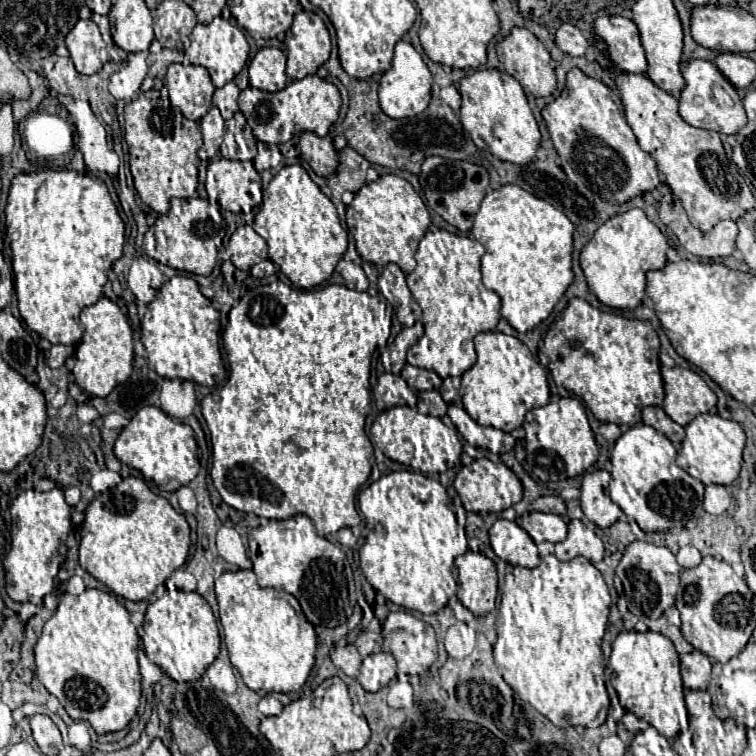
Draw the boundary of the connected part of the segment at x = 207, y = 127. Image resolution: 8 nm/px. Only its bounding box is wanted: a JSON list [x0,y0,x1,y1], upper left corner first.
[200,108,224,158]

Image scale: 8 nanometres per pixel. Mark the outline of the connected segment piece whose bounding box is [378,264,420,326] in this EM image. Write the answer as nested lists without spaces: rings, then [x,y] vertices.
[[[396,264],[384,266],[378,279],[378,288],[386,301],[393,306],[396,318],[402,326],[412,326],[420,318],[420,306],[406,286],[406,274]]]

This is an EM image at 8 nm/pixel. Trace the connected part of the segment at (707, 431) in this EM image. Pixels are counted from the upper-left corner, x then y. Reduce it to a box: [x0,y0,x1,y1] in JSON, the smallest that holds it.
[678,414,746,484]

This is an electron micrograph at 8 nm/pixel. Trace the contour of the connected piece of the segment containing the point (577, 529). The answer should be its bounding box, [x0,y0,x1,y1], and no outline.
[554,520,604,564]

